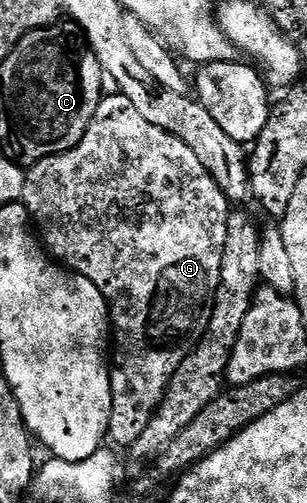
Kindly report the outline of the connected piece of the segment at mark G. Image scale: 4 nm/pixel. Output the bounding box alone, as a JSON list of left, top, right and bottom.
[21,94,233,450]

